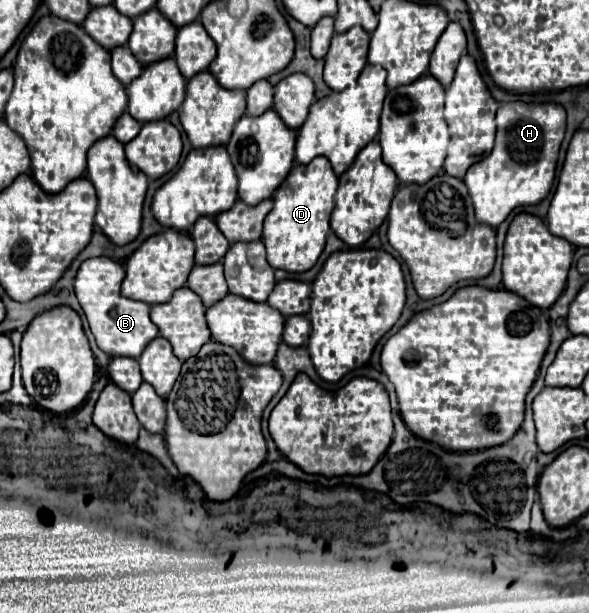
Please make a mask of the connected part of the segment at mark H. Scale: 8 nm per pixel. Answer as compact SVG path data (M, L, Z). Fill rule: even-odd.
M505 102L497 110L497 138L489 156L467 170L465 184L469 188L475 216L481 224L499 226L513 208L539 204L551 190L555 164L565 136L565 108L561 104L525 104Z

